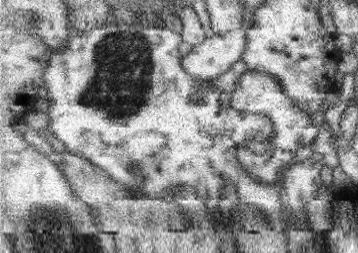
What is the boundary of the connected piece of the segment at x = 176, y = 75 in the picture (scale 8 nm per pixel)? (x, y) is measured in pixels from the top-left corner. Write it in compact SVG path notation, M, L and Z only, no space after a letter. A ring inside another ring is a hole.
M143 21L139 24L122 24L111 25L105 28L95 28L95 30L79 31L79 34L73 33L73 36L69 40L69 44L63 48L63 50L53 50L51 52L51 58L47 62L47 68L44 70L43 80L45 82L45 88L48 92L48 112L45 119L41 122L45 123L49 129L52 130L54 136L61 140L66 145L66 150L71 154L78 154L87 160L90 160L95 166L103 168L109 175L111 175L117 182L124 184L128 188L135 188L135 190L141 190L143 196L161 196L163 190L169 190L169 188L179 188L179 186L193 186L199 192L201 196L206 197L208 209L211 212L219 210L219 202L221 202L221 192L227 184L234 184L236 186L238 200L245 202L245 204L255 204L257 208L261 208L265 214L269 214L271 218L271 224L273 228L281 228L283 230L283 210L284 202L280 195L280 187L276 184L263 184L261 181L251 180L249 174L243 172L243 166L239 164L238 153L245 151L251 151L255 148L263 149L270 148L270 142L268 138L274 134L274 124L270 118L260 114L251 114L235 108L223 108L221 106L221 94L215 90L203 89L199 81L194 76L191 76L188 72L185 72L185 68L181 66L181 58L179 54L179 44L183 42L181 34L169 30L169 28L154 28L146 27ZM200 93L202 99L199 102L193 100L193 94Z

